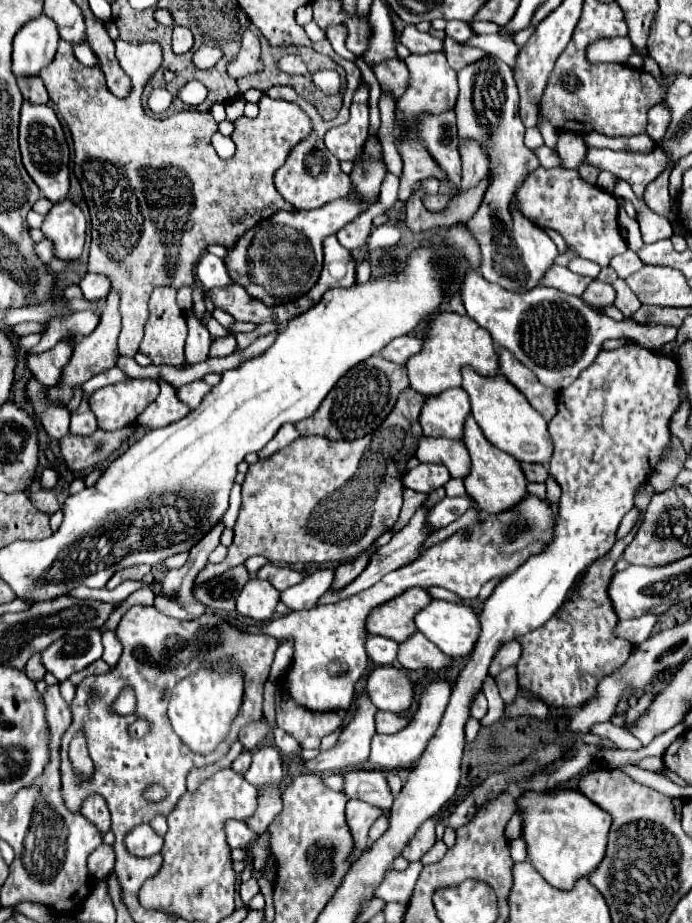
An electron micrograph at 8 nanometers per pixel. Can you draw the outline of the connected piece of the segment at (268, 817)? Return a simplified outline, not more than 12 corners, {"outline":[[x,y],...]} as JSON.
{"outline":[[280,790],[260,794],[256,814],[246,822],[264,834],[282,810]]}

